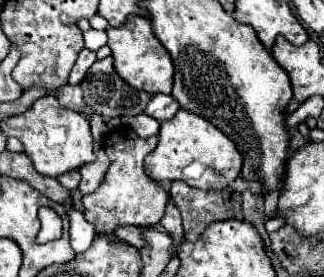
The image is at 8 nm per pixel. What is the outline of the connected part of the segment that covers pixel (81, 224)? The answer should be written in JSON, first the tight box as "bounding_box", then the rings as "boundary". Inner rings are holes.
{"bounding_box":[64,197,98,251],"boundary":[[[70,197],[70,203],[64,205],[64,209],[66,209],[68,219],[70,219],[70,241],[72,241],[72,247],[74,247],[76,251],[88,249],[88,245],[96,239],[98,231],[96,231],[94,225],[88,223],[88,221],[84,219],[84,215],[76,209],[72,197]]]}

